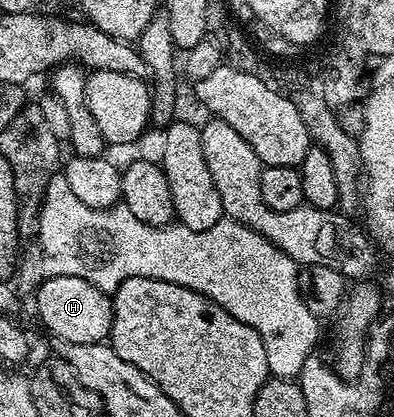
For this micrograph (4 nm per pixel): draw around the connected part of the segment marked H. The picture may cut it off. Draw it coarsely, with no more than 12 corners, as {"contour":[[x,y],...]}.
{"contour":[[84,277],[43,278],[32,302],[64,343],[109,340],[114,304]]}

